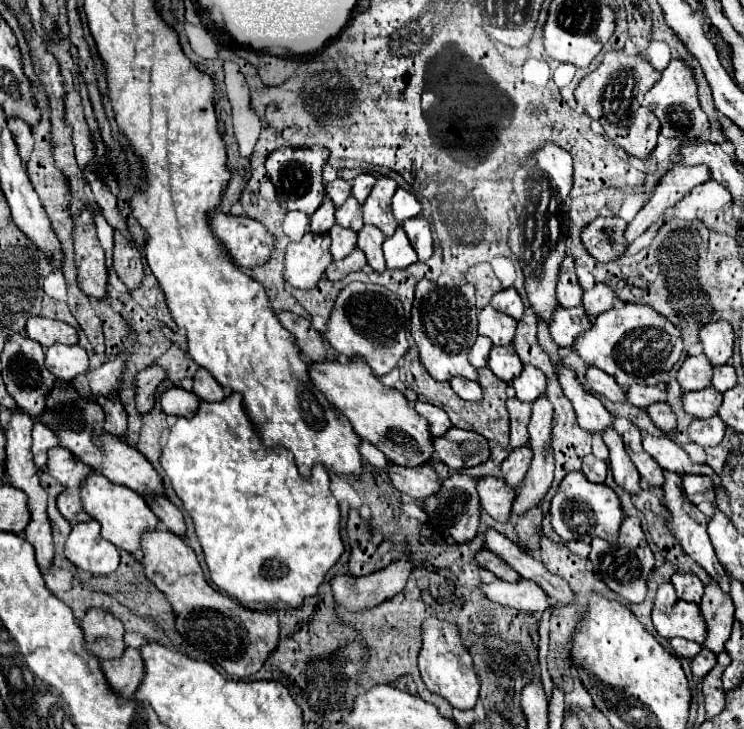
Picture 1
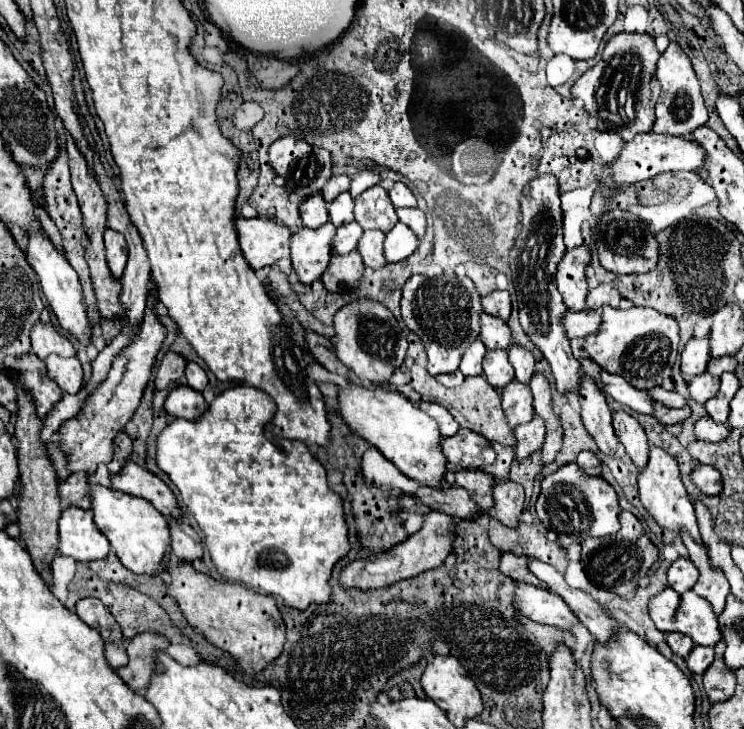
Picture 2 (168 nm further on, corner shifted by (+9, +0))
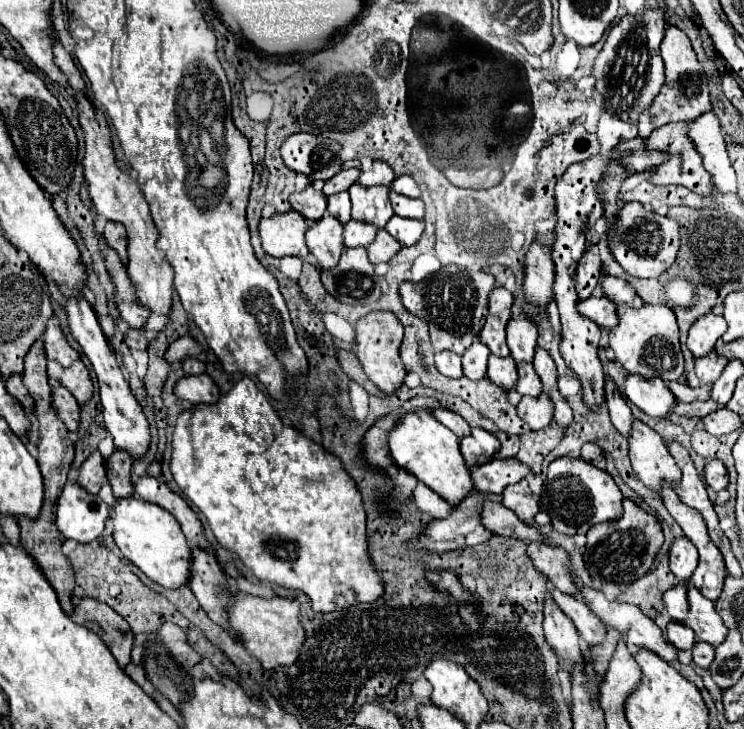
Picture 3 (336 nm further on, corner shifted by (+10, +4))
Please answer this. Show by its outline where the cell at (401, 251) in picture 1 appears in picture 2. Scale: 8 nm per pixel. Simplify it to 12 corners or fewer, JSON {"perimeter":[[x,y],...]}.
{"perimeter":[[397,223],[385,237],[387,263],[407,259],[419,239]]}

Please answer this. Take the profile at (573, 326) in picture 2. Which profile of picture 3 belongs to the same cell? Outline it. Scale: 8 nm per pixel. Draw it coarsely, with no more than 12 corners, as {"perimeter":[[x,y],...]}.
{"perimeter":[[602,297],[578,303],[578,313],[602,329],[616,325],[616,305]]}

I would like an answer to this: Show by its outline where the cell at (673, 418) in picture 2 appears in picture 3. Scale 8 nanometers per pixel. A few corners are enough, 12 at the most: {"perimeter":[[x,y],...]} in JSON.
{"perimeter":[[710,401],[678,403],[672,413],[686,417],[706,417],[716,411]]}

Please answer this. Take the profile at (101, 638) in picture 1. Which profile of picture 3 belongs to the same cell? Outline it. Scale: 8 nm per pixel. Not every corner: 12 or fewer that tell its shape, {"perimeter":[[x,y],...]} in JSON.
{"perimeter":[[84,597],[72,619],[100,635],[120,667],[134,633],[112,607]]}

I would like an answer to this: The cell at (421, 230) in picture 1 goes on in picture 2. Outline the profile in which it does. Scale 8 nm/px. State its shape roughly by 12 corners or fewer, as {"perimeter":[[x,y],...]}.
{"perimeter":[[397,209],[401,223],[409,225],[419,239],[425,235],[421,209]]}

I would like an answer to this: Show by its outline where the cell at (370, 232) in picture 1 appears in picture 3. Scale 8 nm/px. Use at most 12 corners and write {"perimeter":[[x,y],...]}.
{"perimeter":[[378,231],[372,245],[366,247],[370,263],[390,261],[400,243]]}

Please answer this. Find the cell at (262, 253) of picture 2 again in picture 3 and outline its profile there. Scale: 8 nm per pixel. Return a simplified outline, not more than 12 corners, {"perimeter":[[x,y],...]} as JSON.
{"perimeter":[[296,211],[258,223],[262,249],[308,257],[306,219]]}

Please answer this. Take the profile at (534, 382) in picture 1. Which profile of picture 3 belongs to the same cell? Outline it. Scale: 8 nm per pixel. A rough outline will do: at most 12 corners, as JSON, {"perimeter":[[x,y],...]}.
{"perimeter":[[526,315],[508,321],[506,335],[512,359],[530,363],[538,339]]}

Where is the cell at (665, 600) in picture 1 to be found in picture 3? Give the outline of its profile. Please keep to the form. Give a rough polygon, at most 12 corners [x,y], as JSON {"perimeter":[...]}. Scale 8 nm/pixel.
{"perimeter":[[695,587],[664,593],[672,621],[696,633],[696,641],[718,645],[728,629],[714,603]]}

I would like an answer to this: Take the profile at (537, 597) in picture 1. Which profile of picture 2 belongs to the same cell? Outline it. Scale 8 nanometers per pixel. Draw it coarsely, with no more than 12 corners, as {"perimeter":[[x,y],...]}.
{"perimeter":[[519,585],[521,615],[569,631],[579,625],[559,595]]}

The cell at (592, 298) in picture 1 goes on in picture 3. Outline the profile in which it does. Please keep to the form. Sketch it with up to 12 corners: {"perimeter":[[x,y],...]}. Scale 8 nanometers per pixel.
{"perimeter":[[604,277],[600,293],[616,305],[632,305],[634,289],[618,277]]}

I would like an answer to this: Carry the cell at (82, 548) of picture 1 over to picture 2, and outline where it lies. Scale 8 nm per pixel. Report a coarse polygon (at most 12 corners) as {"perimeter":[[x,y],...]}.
{"perimeter":[[67,507],[59,553],[81,563],[109,553],[93,511]]}

